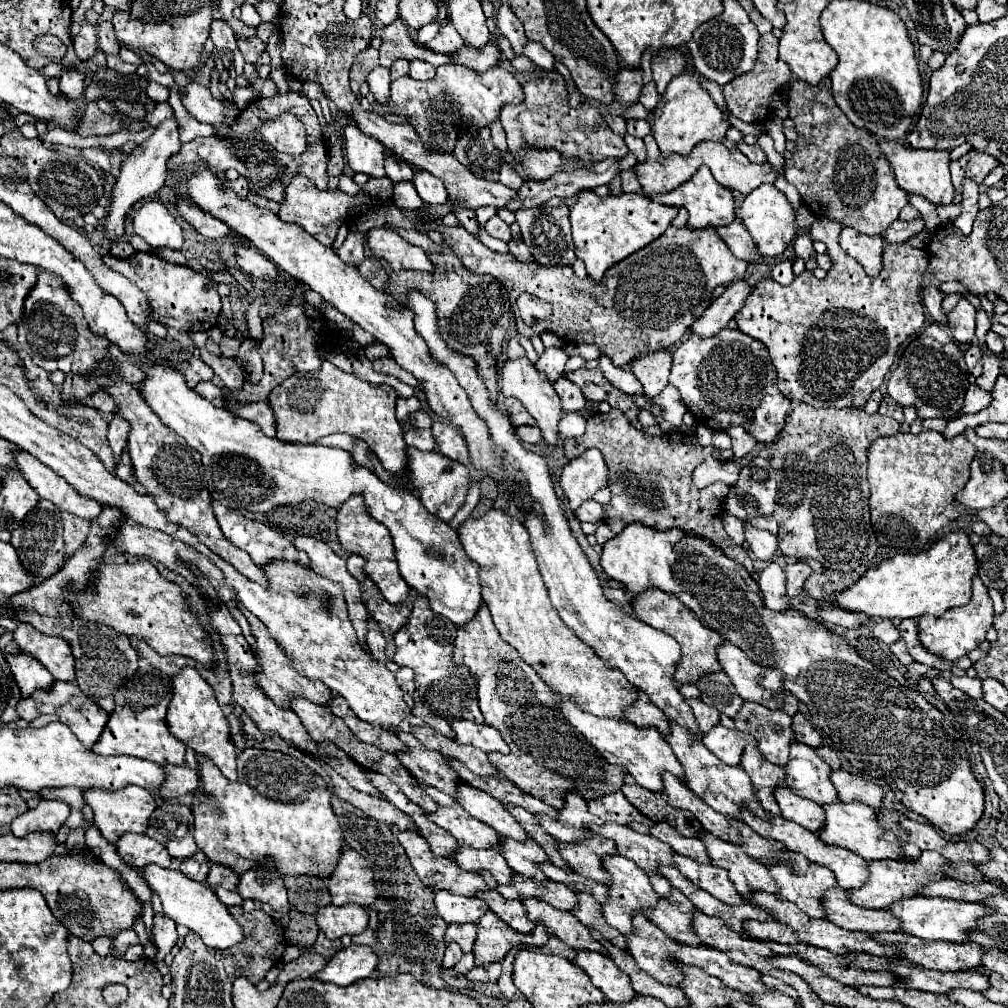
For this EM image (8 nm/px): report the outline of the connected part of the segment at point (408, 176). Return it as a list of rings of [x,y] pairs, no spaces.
[[[391,154],[385,158],[385,172],[387,172],[387,176],[391,178],[391,182],[405,182],[405,180],[413,180],[413,170],[411,170],[411,166],[409,164],[405,164],[405,162],[397,162]]]

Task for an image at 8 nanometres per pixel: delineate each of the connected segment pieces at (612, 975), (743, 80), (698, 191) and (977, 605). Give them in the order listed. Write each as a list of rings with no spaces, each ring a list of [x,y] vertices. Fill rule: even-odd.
[[[577,952],[575,964],[587,972],[591,982],[605,994],[611,1002],[629,1002],[633,1000],[635,990],[631,988],[629,976],[621,972],[609,956],[603,956],[599,952]]]
[[[763,34],[759,38],[759,56],[757,62],[753,66],[753,70],[749,74],[737,76],[735,80],[731,80],[729,84],[723,86],[725,92],[725,100],[729,110],[743,122],[753,122],[753,124],[761,124],[765,120],[771,118],[771,96],[785,84],[791,80],[791,70],[789,66],[779,58],[777,54],[777,46],[779,40],[773,34]]]
[[[701,166],[691,180],[687,180],[685,184],[681,184],[681,188],[675,188],[673,192],[667,192],[665,196],[647,196],[647,198],[655,200],[655,202],[661,202],[661,204],[683,206],[689,212],[689,220],[687,220],[689,228],[729,226],[735,220],[735,206],[733,206],[731,190],[723,188],[721,184],[717,184],[715,178],[711,176],[709,168],[705,168],[705,166]]]
[[[977,576],[973,578],[973,596],[971,596],[969,604],[965,604],[961,608],[951,608],[949,612],[945,612],[939,618],[933,618],[933,616],[917,618],[917,632],[919,632],[919,640],[921,640],[923,648],[927,648],[935,656],[941,656],[951,662],[955,662],[955,660],[967,656],[967,652],[975,650],[985,640],[985,634],[991,626],[993,626],[993,602],[987,594],[987,588],[983,586],[983,582]]]

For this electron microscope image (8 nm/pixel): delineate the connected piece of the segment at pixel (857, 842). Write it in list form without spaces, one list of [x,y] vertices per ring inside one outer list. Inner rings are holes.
[[[835,802],[835,804],[825,804],[825,826],[819,832],[821,840],[825,844],[833,844],[833,846],[841,846],[847,848],[851,852],[855,852],[857,856],[865,858],[867,862],[871,860],[917,860],[917,856],[921,856],[921,850],[915,844],[907,844],[901,842],[897,836],[893,836],[893,832],[881,828],[879,820],[877,820],[877,810],[869,808],[867,804],[861,802]]]

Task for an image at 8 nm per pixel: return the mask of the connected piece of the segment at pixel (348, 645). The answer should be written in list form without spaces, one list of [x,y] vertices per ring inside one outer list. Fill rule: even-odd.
[[[211,554],[211,562],[223,570],[227,580],[231,580],[229,584],[235,588],[241,604],[251,614],[255,614],[267,626],[271,638],[277,640],[285,652],[289,652],[287,656],[293,668],[303,672],[303,676],[311,676],[311,680],[323,682],[333,694],[343,696],[359,720],[381,726],[389,732],[409,732],[419,738],[425,748],[437,750],[443,756],[463,762],[473,774],[503,778],[485,752],[461,746],[455,740],[449,740],[429,728],[425,722],[421,722],[421,718],[413,718],[393,672],[375,662],[359,646],[339,584],[333,584],[331,580],[325,580],[323,576],[295,562],[271,562],[263,568],[269,578],[269,588],[263,588],[261,584],[255,584],[243,574],[235,572],[235,568],[221,560],[217,554]]]

